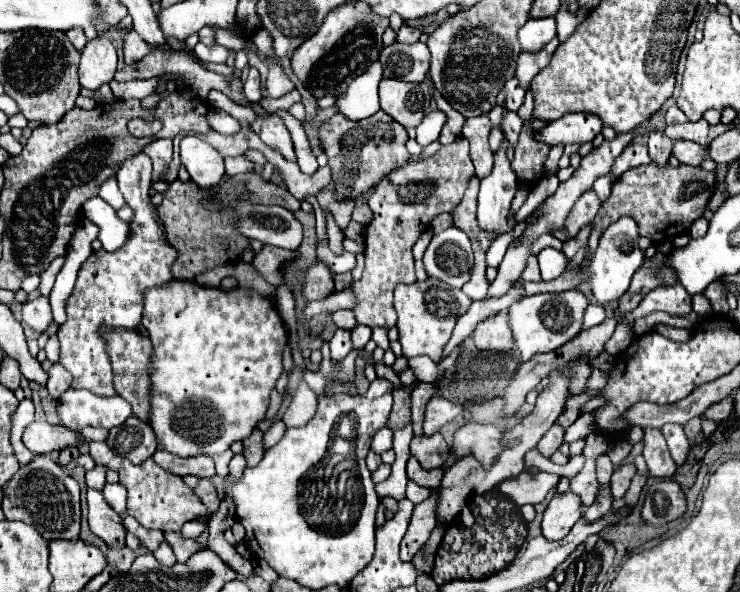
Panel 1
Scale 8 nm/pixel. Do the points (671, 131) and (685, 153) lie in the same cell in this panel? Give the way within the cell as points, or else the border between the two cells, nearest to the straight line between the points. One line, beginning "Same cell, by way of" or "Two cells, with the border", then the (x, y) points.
Two cells, with the border (673, 141), (688, 140), (700, 144), (702, 147), (707, 148)

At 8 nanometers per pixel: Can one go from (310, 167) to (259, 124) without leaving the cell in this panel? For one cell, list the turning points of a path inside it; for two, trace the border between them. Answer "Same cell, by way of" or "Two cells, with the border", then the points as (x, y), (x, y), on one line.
Two cells, with the border (273, 115), (278, 116), (278, 119), (282, 120), (282, 123), (287, 127), (287, 130), (291, 135), (295, 147), (295, 152), (297, 153), (296, 163)

